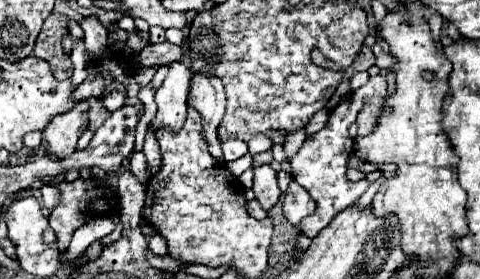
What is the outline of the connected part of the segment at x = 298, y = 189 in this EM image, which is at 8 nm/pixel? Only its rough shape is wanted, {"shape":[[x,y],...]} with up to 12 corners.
{"shape":[[295,180],[283,200],[291,224],[315,212],[315,202]]}

